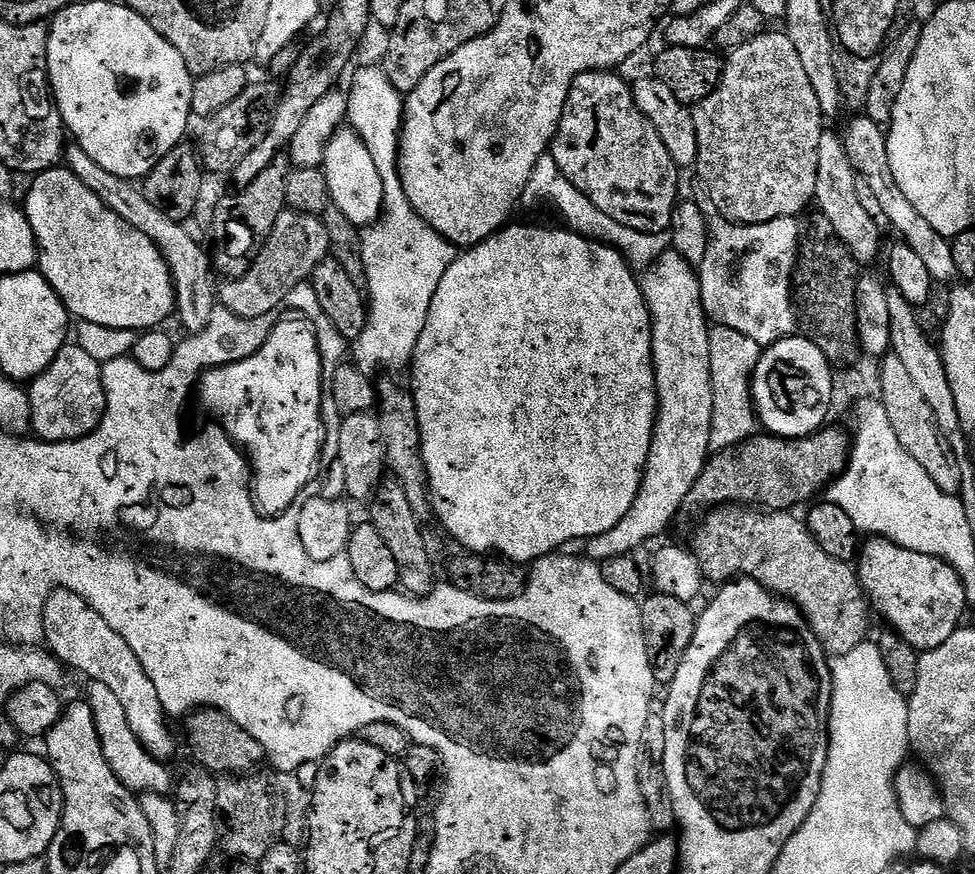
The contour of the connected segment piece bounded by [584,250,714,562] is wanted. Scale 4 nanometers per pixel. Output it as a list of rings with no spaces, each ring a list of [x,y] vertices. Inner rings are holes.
[[[669,250],[663,252],[656,259],[656,263],[643,273],[642,287],[644,289],[644,301],[647,302],[648,312],[652,315],[652,364],[656,367],[656,428],[652,431],[652,445],[650,446],[648,461],[644,467],[644,477],[642,478],[642,486],[638,490],[638,498],[634,498],[634,504],[627,511],[626,517],[622,518],[621,522],[614,526],[614,529],[607,531],[606,534],[593,536],[585,543],[585,555],[597,562],[603,562],[612,557],[629,555],[637,551],[636,548],[644,542],[660,535],[669,526],[677,512],[679,514],[683,509],[694,482],[702,474],[704,463],[707,462],[712,452],[712,447],[710,446],[710,422],[714,414],[714,398],[712,397],[712,379],[710,378],[710,338],[708,337],[710,321],[704,314],[704,304],[700,300],[700,277],[697,269],[694,267],[693,261],[682,258],[682,254],[678,254],[675,250]]]

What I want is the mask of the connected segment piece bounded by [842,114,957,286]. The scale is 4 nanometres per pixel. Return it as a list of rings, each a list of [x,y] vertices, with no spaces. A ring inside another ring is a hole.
[[[856,114],[848,124],[848,129],[843,129],[844,145],[846,146],[846,158],[850,158],[850,166],[854,166],[857,176],[861,176],[870,186],[872,193],[878,198],[879,205],[888,219],[888,228],[896,231],[901,241],[910,246],[910,250],[915,250],[920,257],[920,261],[930,270],[932,281],[951,285],[957,279],[956,267],[954,266],[954,250],[949,237],[938,234],[918,210],[914,210],[910,198],[902,194],[898,182],[894,182],[892,171],[890,170],[890,154],[888,153],[888,138],[885,129],[881,125],[875,124],[869,116]]]

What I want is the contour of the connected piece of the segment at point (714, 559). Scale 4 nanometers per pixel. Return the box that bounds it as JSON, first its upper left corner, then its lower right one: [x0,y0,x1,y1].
[690,506,870,657]

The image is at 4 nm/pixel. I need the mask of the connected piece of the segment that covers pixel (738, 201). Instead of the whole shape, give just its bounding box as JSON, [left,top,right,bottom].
[692,30,826,224]

